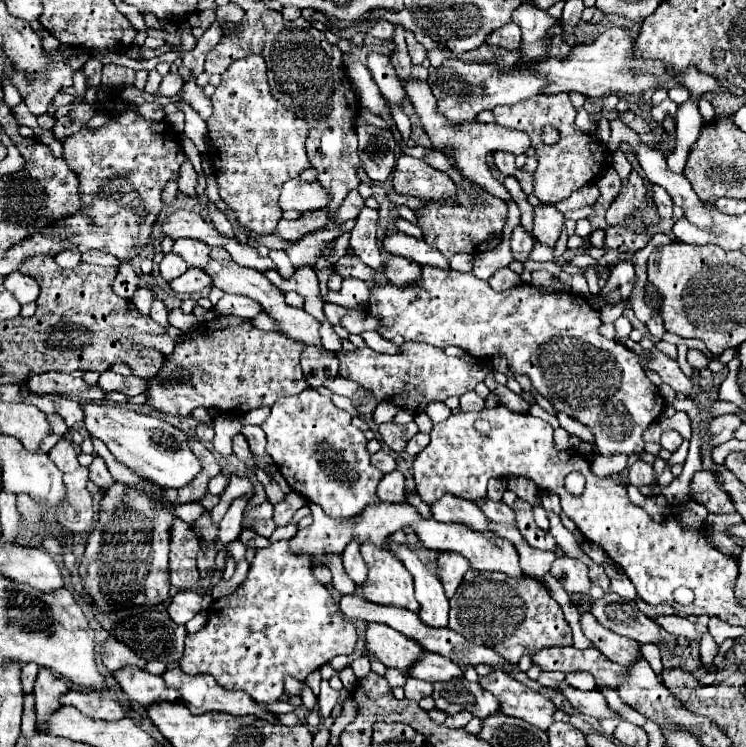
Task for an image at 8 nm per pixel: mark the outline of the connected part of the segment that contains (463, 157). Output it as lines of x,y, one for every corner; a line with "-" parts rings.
410,81
410,85
406,85
406,93
414,105
414,111
416,115
420,117
422,121
422,127
424,131
428,133
430,141
432,141
432,147
434,149
450,149
448,151
448,157
454,161
456,169
474,185
490,191
492,195
500,197
500,199
510,199
508,191
504,189
504,185
500,181
494,179
488,163
486,163
486,157
494,151
508,151
512,155
520,155
520,153
526,153
528,147
530,147
530,139
526,133
522,131
516,131
516,129
508,129
508,127
502,127
498,123
476,123
476,121
466,121
466,123
452,123
450,119
446,119
442,113
438,113
438,101
430,89
428,83
418,83
418,81

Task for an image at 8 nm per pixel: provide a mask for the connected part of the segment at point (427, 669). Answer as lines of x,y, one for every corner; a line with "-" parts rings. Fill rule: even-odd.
426,653
422,661
418,661
418,667
414,667
412,677
422,679
422,681
450,681
450,679
460,679
464,677
464,671
460,665
446,657
438,657
436,653

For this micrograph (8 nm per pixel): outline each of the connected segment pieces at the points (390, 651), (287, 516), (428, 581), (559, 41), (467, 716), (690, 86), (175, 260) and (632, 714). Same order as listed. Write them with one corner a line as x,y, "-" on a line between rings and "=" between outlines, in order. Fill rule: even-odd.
370,623
366,629
366,655
376,655
386,667
394,667
408,675
422,653
424,647
418,641
388,625
=
292,495
292,497
288,497
286,501
274,505
274,523
276,523
278,527
288,525
288,523
292,521
296,509
300,507
300,505
296,505
296,499
300,499
300,497
298,497
298,495
=
386,543
386,549
392,551
414,577
416,601
420,603
418,617
422,617
422,621
426,621
426,625
446,627
448,625
448,597
444,595
444,589
442,589
442,583
438,581
438,575
432,573
420,561
418,553
410,545
=
556,35
554,39
552,39
552,45
550,45
550,51
548,51
548,55
550,57
568,57
570,55
570,45
560,37
560,35
=
460,711
456,715
448,715
446,717
446,725
448,727
464,727
470,719
472,719
472,713
470,711
=
690,69
690,73
686,73
686,77
676,77
680,83
684,83
684,87
692,93
692,95
704,95
706,91
714,93
714,91
720,91
722,85
710,77
710,75
704,75
704,73
698,73
698,69
=
168,253
162,263
160,263
160,275
170,283
172,279
180,277
184,271
188,269
186,261
182,261
182,257
178,257
176,253
=
603,688
601,693
605,697
611,710
616,712
623,720
642,727
647,719
635,709
626,705
612,688

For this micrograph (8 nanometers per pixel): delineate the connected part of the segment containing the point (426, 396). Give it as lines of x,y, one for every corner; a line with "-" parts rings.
408,341
400,345
400,351
402,353
398,355
376,353
370,347
356,349
354,353
344,351
338,355
340,375
370,389
378,401
388,399
402,409
422,413
424,405
430,401
446,401
450,395
460,397
466,391
472,391
492,369
492,361
474,361
470,355
446,357
442,349
430,347
426,343

